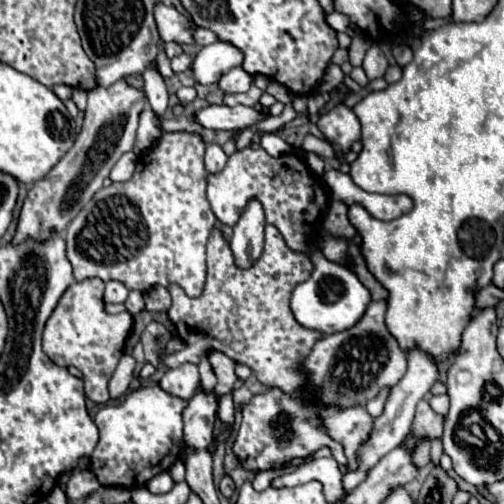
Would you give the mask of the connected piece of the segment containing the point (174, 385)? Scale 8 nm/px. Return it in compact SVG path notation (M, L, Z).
M183 363L177 369L169 369L161 381L161 389L173 397L189 399L197 391L199 385L199 369L193 363Z

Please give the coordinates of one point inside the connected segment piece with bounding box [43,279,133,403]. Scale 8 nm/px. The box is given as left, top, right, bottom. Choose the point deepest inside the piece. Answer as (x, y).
(79, 334)

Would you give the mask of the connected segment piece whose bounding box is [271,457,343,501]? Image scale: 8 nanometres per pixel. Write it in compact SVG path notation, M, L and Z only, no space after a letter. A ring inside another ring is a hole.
M333 457L329 459L315 459L313 463L299 467L297 471L283 475L279 479L275 479L271 485L273 487L295 487L295 485L303 485L311 479L317 479L323 483L323 491L325 491L325 499L327 501L337 501L343 495L343 487L341 487L341 471L339 465Z

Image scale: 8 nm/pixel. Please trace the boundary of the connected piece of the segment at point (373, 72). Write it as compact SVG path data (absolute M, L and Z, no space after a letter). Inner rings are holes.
M371 45L367 55L365 55L365 61L363 61L363 69L365 69L369 81L373 81L377 77L383 77L387 67L389 67L389 61L387 61L385 53L377 45Z

